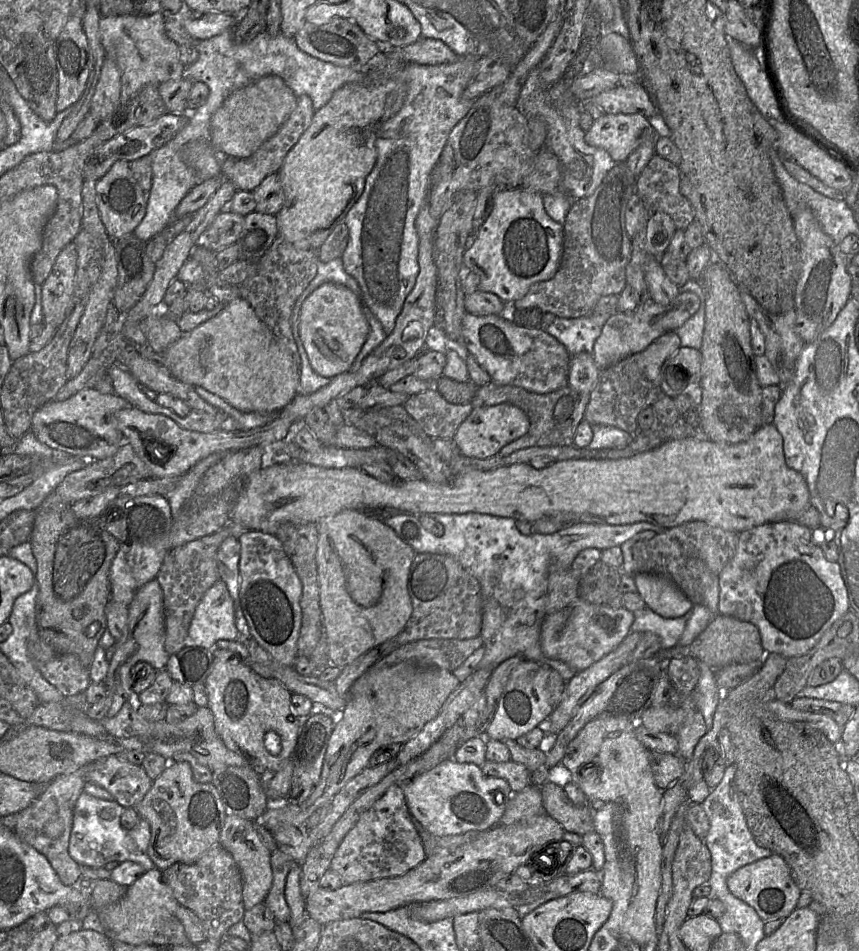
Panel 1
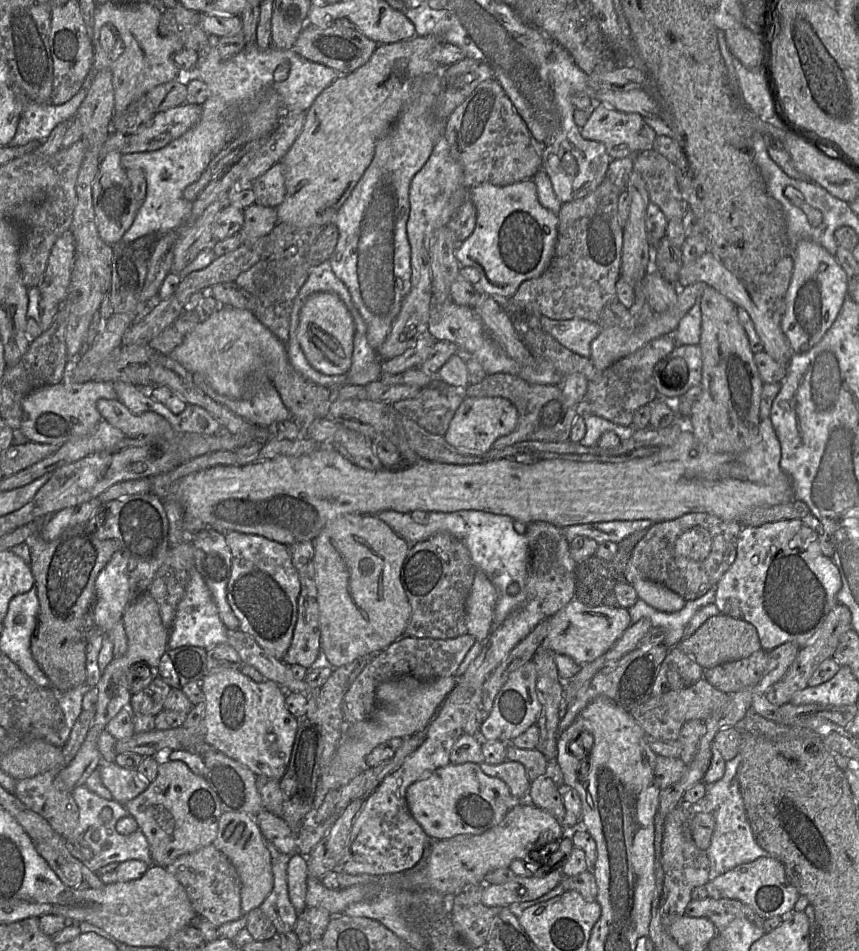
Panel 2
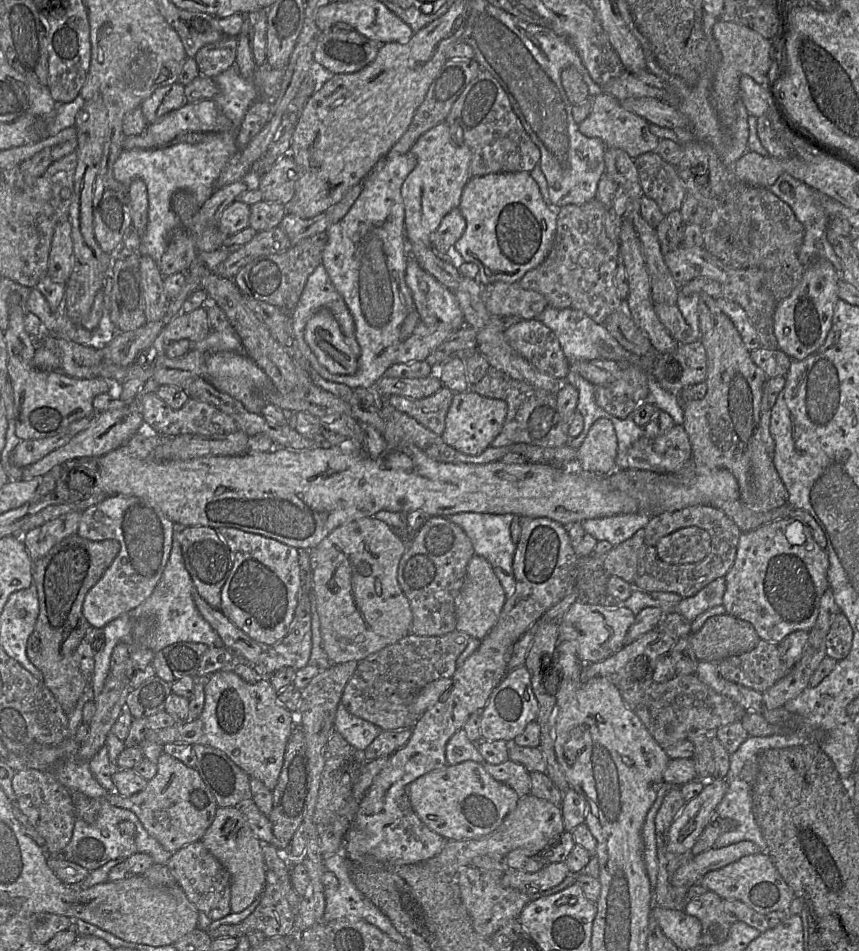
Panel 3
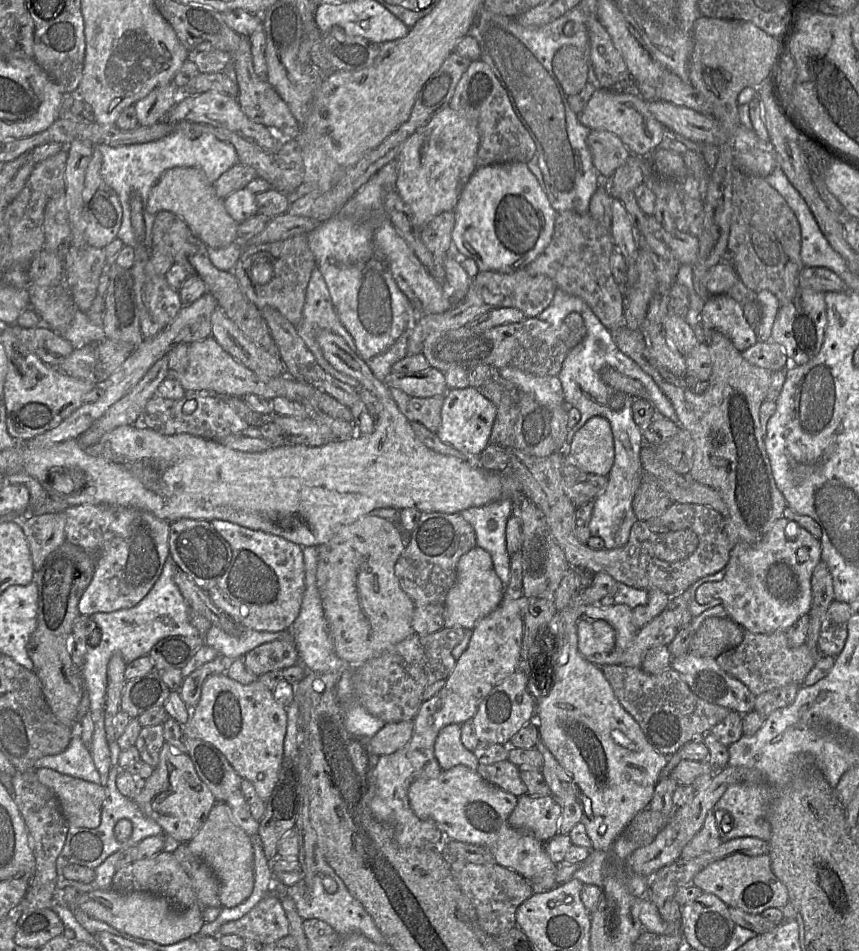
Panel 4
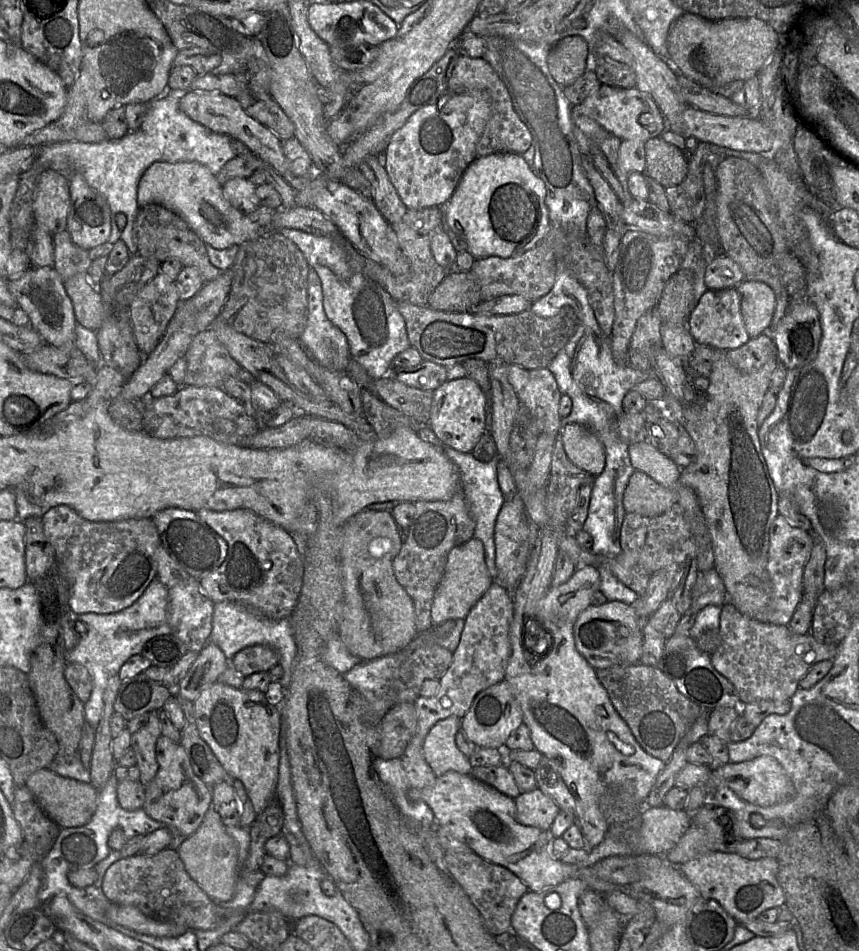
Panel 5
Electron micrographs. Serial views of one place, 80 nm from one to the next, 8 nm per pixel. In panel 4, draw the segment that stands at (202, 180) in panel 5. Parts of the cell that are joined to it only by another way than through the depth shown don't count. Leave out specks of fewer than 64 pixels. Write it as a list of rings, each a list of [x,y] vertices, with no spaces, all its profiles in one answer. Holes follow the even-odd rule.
[[[175,167],[165,171],[151,189],[145,209],[152,215],[164,210],[179,216],[210,248],[224,248],[237,240],[239,224],[227,213],[224,200],[217,196],[214,185],[198,168]]]

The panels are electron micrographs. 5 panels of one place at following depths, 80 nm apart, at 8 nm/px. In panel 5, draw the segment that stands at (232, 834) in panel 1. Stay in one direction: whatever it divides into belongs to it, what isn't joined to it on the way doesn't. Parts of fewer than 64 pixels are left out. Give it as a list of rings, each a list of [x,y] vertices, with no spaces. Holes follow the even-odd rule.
[[[213,807],[207,812],[200,828],[183,841],[178,852],[189,875],[210,898],[215,902],[226,902],[233,898],[239,876],[238,846]]]

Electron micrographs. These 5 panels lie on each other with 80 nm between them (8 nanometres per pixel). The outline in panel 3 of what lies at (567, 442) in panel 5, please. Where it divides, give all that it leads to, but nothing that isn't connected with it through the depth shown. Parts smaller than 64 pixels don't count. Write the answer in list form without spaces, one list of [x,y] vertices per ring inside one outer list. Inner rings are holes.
[[[609,419],[596,420],[577,448],[574,466],[582,471],[607,475],[616,469],[618,440]]]

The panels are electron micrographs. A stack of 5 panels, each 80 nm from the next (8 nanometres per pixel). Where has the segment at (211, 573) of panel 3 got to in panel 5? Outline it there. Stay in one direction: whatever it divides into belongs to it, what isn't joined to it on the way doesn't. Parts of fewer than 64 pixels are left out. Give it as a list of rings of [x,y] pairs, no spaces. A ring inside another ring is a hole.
[[[169,507],[152,517],[161,544],[171,558],[191,577],[199,581],[204,575],[216,570],[225,560],[228,550],[226,541],[209,527],[194,511]]]

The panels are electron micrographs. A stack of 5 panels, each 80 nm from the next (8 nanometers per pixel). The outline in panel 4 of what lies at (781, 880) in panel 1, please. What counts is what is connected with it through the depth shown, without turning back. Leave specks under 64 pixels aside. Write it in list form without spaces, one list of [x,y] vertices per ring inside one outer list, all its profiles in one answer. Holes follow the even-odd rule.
[[[768,854],[729,855],[710,863],[698,872],[693,878],[693,884],[703,893],[717,896],[728,907],[738,908],[750,914],[761,914],[768,908],[782,909],[789,902],[787,888],[772,872]]]

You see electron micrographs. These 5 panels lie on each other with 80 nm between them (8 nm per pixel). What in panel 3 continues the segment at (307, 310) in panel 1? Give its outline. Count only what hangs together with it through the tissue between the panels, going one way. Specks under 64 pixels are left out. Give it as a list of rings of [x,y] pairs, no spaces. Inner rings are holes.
[[[328,309],[319,310],[308,320],[304,339],[319,364],[329,372],[344,375],[357,372],[358,357],[352,352]]]

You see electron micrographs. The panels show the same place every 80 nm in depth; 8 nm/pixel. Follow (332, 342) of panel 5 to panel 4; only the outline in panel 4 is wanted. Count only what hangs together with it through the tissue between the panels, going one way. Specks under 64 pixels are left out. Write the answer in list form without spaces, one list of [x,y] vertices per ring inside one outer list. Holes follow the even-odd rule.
[[[315,267],[310,275],[310,279],[306,289],[305,302],[302,310],[301,321],[296,325],[297,334],[304,341],[306,347],[311,351],[317,363],[330,375],[336,376],[336,379],[349,384],[352,387],[359,388],[360,384],[351,376],[336,370],[324,357],[321,348],[319,346],[317,335],[322,330],[329,330],[339,336],[341,336],[346,343],[355,350],[354,339],[351,334],[347,331],[344,325],[341,323],[335,307],[333,305],[327,284],[321,274],[320,270]]]

